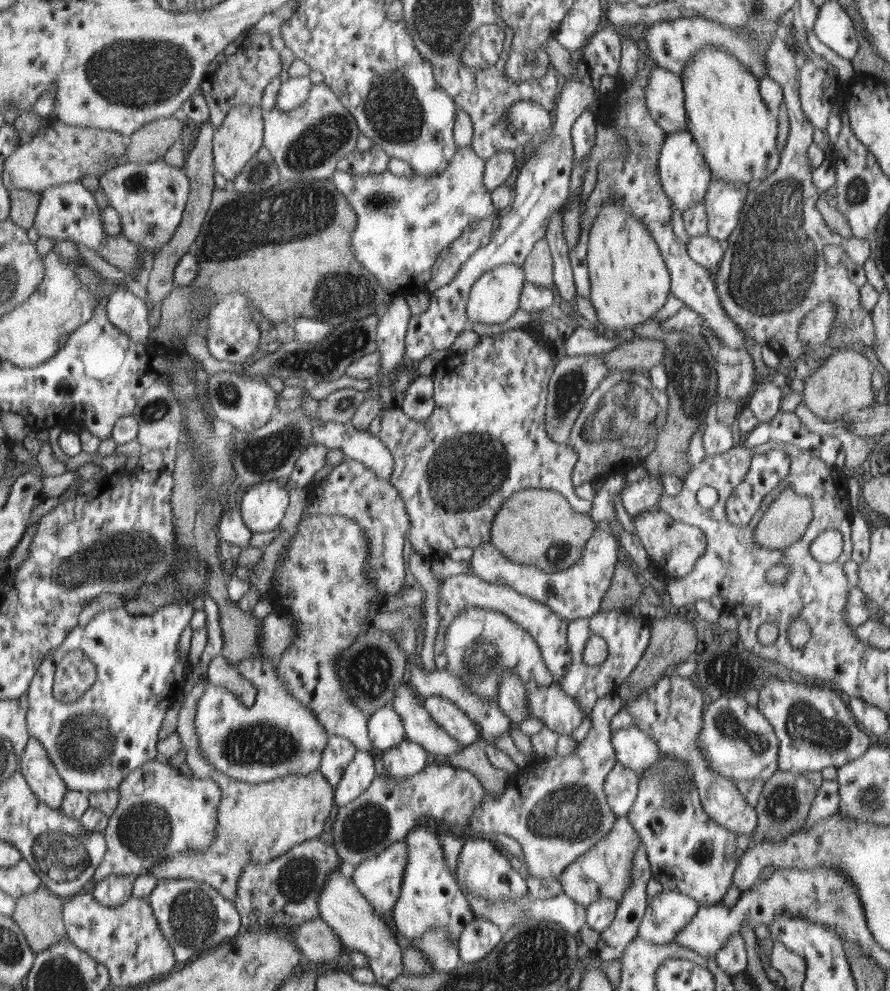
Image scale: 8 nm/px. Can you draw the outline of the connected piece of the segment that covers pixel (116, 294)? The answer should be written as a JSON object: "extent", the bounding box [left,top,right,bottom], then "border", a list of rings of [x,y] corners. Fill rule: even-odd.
{"extent":[107,289,152,343],"border":[[[128,289],[113,290],[107,299],[110,323],[130,335],[136,343],[147,343],[152,334],[148,324],[148,307]]]}

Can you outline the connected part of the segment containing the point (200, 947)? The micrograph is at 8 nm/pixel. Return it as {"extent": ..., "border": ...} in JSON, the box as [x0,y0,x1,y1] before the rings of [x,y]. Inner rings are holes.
{"extent":[148,879,242,963],"border":[[[160,879],[148,900],[158,927],[174,949],[174,957],[178,962],[188,963],[206,951],[227,943],[242,931],[241,915],[236,904],[226,900],[213,885],[206,884],[206,881]]]}

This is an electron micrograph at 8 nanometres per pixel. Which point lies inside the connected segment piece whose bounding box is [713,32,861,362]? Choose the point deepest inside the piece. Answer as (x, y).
(774, 271)

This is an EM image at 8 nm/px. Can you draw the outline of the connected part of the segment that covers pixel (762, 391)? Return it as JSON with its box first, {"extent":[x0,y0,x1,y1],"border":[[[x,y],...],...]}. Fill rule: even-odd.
{"extent":[746,381,782,424],"border":[[[766,381],[754,386],[754,394],[746,405],[752,410],[759,424],[770,422],[781,410],[782,388]]]}

